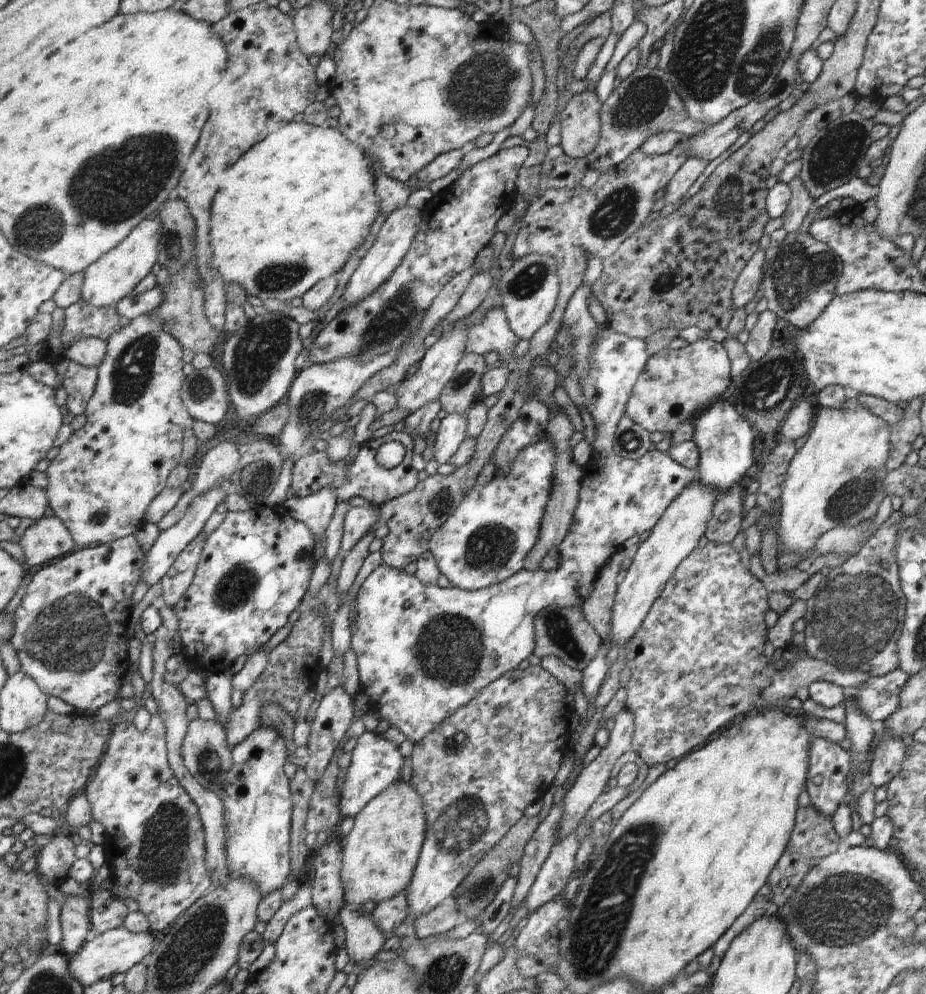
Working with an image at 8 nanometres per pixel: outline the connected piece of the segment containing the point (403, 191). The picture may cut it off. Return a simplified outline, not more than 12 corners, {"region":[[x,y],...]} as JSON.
{"region":[[377,172],[377,194],[389,216],[407,206],[413,182]]}

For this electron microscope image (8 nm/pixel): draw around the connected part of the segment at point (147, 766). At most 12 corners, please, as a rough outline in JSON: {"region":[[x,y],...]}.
{"region":[[161,704],[121,720],[85,794],[117,898],[159,938],[211,890]]}

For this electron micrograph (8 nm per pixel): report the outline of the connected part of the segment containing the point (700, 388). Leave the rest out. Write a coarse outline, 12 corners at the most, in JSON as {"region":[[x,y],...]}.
{"region":[[723,344],[649,356],[625,416],[675,432],[731,384]]}

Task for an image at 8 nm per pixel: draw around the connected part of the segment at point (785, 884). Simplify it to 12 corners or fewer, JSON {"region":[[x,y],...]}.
{"region":[[811,804],[795,826],[767,886],[781,908],[807,872],[841,850],[831,818]]}

